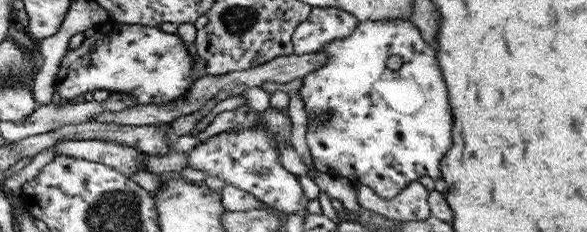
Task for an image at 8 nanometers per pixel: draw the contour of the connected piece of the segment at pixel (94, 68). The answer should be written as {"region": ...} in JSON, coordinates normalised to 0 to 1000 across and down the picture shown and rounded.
{"region":[[[177,91],[155,159],[109,228],[92,332],[95,405],[114,440],[160,388],[211,397],[235,448],[283,448],[320,405],[324,362],[337,336],[327,310],[332,241],[300,142],[281,142],[267,112]]]}

